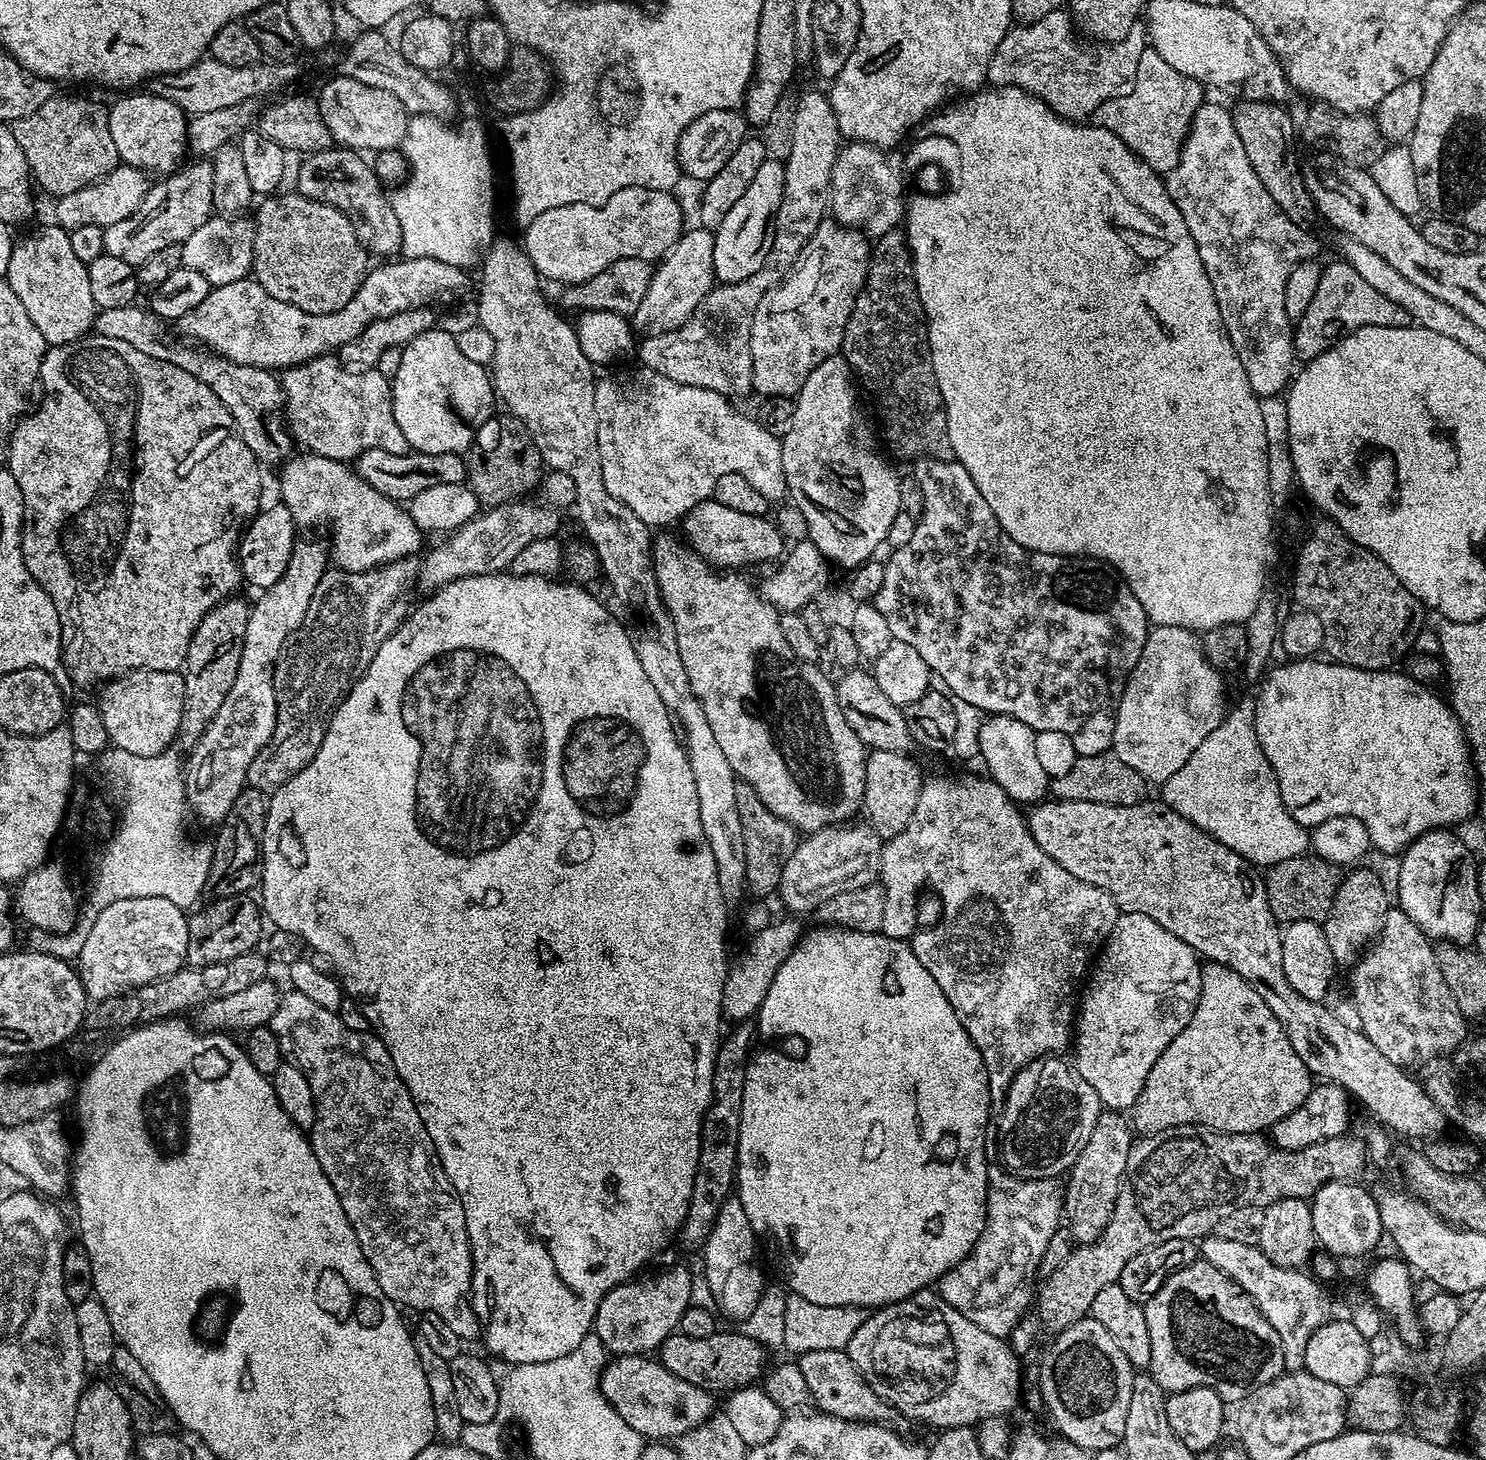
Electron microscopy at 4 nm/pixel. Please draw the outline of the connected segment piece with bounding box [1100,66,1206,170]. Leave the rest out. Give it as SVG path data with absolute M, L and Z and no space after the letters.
M1160 66L1153 84L1141 83L1128 96L1112 97L1116 104L1105 101L1108 108L1100 112L1100 120L1104 120L1104 128L1121 136L1132 147L1132 151L1143 156L1149 164L1162 170L1168 167L1171 169L1193 131L1198 113L1205 107L1204 91L1205 85L1195 78L1184 76L1167 66Z

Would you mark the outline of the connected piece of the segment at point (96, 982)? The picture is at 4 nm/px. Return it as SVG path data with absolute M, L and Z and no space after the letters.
M165 896L119 899L99 909L80 948L85 992L89 999L106 1002L116 996L118 988L112 983L112 977L137 986L165 978L185 967L192 933L185 915L185 909Z

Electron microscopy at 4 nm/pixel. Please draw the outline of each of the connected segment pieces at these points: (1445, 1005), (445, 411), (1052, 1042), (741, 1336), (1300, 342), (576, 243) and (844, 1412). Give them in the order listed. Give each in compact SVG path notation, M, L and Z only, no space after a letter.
M1392 910L1384 920L1380 935L1354 966L1356 973L1352 976L1352 996L1360 1007L1361 1018L1364 1019L1362 1031L1370 1038L1370 1042L1374 1042L1374 1046L1378 1046L1378 1050L1382 1050L1391 1064L1397 1064L1405 1070L1420 1068L1439 1056L1451 1057L1465 1043L1464 1035L1470 1026L1446 984L1446 978L1440 969L1438 952L1432 947L1433 941L1410 917L1402 911Z
M433 326L430 331L424 331L411 343L405 345L399 353L401 356L396 376L393 375L391 381L393 414L394 418L397 418L398 408L410 408L416 412L416 445L413 446L413 451L430 455L442 453L461 455L467 453L475 441L475 433L471 431L472 427L484 424L491 417L494 408L482 404L482 416L468 416L468 412L464 410L464 404L460 404L460 406L456 404L454 394L462 388L464 382L480 382L482 378L487 378L490 374L485 365L471 362L463 356L452 332L448 333L439 328Z
M940 776L937 780L929 779L925 783L923 790L920 792L920 798L918 806L916 807L916 813L912 816L912 822L908 825L906 831L897 836L891 837L881 847L880 850L880 863L878 865L879 875L884 876L884 881L882 881L882 887L884 889L884 926L882 929L883 935L894 938L895 940L903 940L907 942L913 954L918 958L918 962L922 962L922 966L925 970L932 975L938 982L938 986L942 990L942 994L946 994L946 998L950 1002L950 1006L953 1010L956 1011L956 1015L960 1018L960 1025L965 1028L968 1032L968 1037L976 1043L976 1050L979 1056L979 1059L982 1061L983 1067L984 1064L993 1072L996 1076L1001 1076L1005 1082L1011 1081L1015 1077L1016 1073L1022 1068L1028 1067L1029 1064L1041 1059L1051 1057L1053 1054L1060 1054L1064 1047L1069 1044L1074 1036L1074 1004L1072 1008L1071 1000L1074 998L1074 993L1076 992L1075 988L1072 987L1072 980L1074 978L1080 980L1085 974L1084 967L1088 964L1088 955L1092 951L1095 953L1097 951L1098 945L1105 939L1106 931L1112 930L1116 926L1116 921L1118 919L1118 909L1116 907L1116 901L1112 899L1108 893L1103 892L1100 888L1095 888L1093 884L1087 884L1082 882L1078 878L1074 878L1074 874L1070 874L1062 866L1058 866L1058 862L1054 862L1054 858L1050 858L1050 854L1046 854L1042 850L1042 846L1038 846L1038 842L1032 837L1032 831L1028 829L1025 817L1022 815L1021 809L1004 793L1001 788L996 785L995 780L991 778L983 778L984 780L951 780L948 776Z
M720 1330L710 1338L690 1338L683 1334L673 1334L658 1349L658 1359L666 1370L670 1370L670 1374L682 1378L682 1382L690 1382L713 1394L731 1394L738 1388L755 1385L766 1372L764 1354L765 1346L740 1330Z
M1340 263L1323 269L1314 298L1299 317L1296 341L1299 355L1305 361L1315 360L1336 347L1343 337L1363 328L1406 328L1413 323L1412 316L1398 302L1390 302L1386 294L1378 294L1352 264Z
M626 186L600 207L567 204L558 206L554 210L546 210L538 214L538 218L534 218L523 229L522 247L545 281L546 279L561 280L559 283L564 286L593 280L595 276L602 274L619 260L659 262L676 247L676 243L685 233L679 199L672 195L671 191Z
M814 1349L805 1351L804 1357L799 1358L798 1365L809 1386L811 1401L815 1406L817 1404L820 1407L817 1409L826 1416L861 1422L883 1421L885 1401L881 1393L876 1391L862 1368L860 1373L859 1366L847 1354L847 1351L838 1349Z

